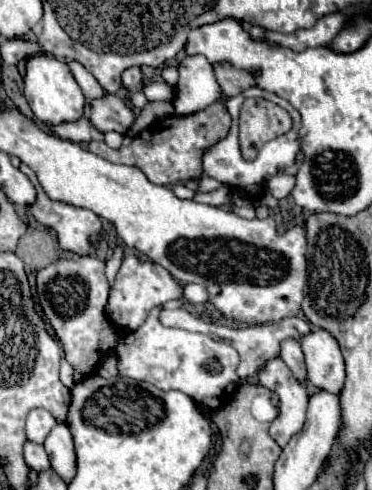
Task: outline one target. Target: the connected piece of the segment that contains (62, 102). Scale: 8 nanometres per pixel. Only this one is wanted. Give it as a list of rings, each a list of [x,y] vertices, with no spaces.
[[[48,52],[28,56],[24,74],[24,96],[40,122],[60,124],[68,120],[78,120],[84,114],[84,94],[70,72],[70,66]]]

